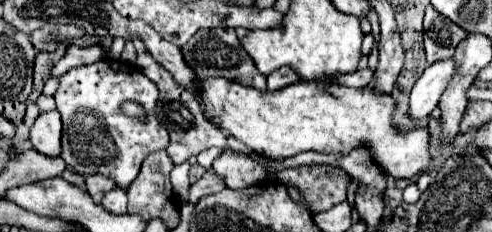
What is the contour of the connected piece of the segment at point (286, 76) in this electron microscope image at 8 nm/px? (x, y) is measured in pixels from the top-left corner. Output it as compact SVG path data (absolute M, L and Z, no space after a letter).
M283 66L267 76L267 90L279 90L293 82L299 82L299 74L295 70L289 70L287 66Z

